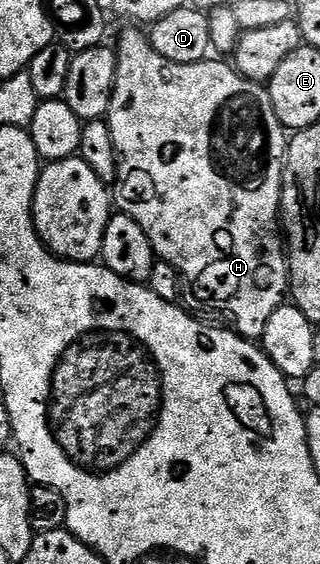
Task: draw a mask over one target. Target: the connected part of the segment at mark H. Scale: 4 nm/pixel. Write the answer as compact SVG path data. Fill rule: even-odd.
M130 25L127 28L122 40L116 43L118 64L108 116L112 141L118 154L118 181L112 191L113 202L121 214L132 217L132 221L136 221L136 225L140 225L140 229L148 233L148 241L152 241L154 254L161 262L171 263L185 282L187 279L188 282L195 283L204 294L211 295L216 302L223 303L230 310L235 323L233 326L239 335L251 341L261 340L268 317L284 303L290 286L290 264L284 246L284 235L280 230L282 178L286 168L288 132L276 117L276 109L272 109L269 90L263 84L245 79L229 62L219 61L214 57L207 57L192 65L168 61L168 57L160 57L160 53L152 49L149 38L143 32L141 35L137 26Z

